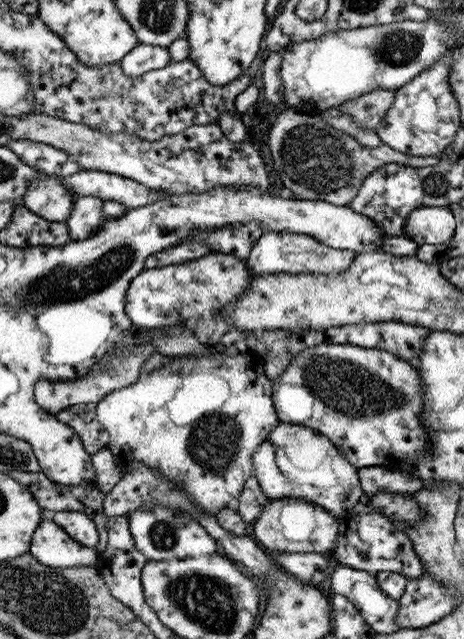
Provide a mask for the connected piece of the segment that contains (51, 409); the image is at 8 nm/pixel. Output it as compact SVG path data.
M149 344L123 349L121 355L119 349L118 357L111 357L109 363L99 363L96 368L91 368L88 374L66 379L66 383L64 383L63 378L58 378L56 380L38 378L38 380L34 382L33 400L44 411L52 415L70 407L70 405L76 405L76 403L98 403L98 401L104 397L104 394L124 388L140 378L141 367L146 364L146 360L154 351L155 350Z

